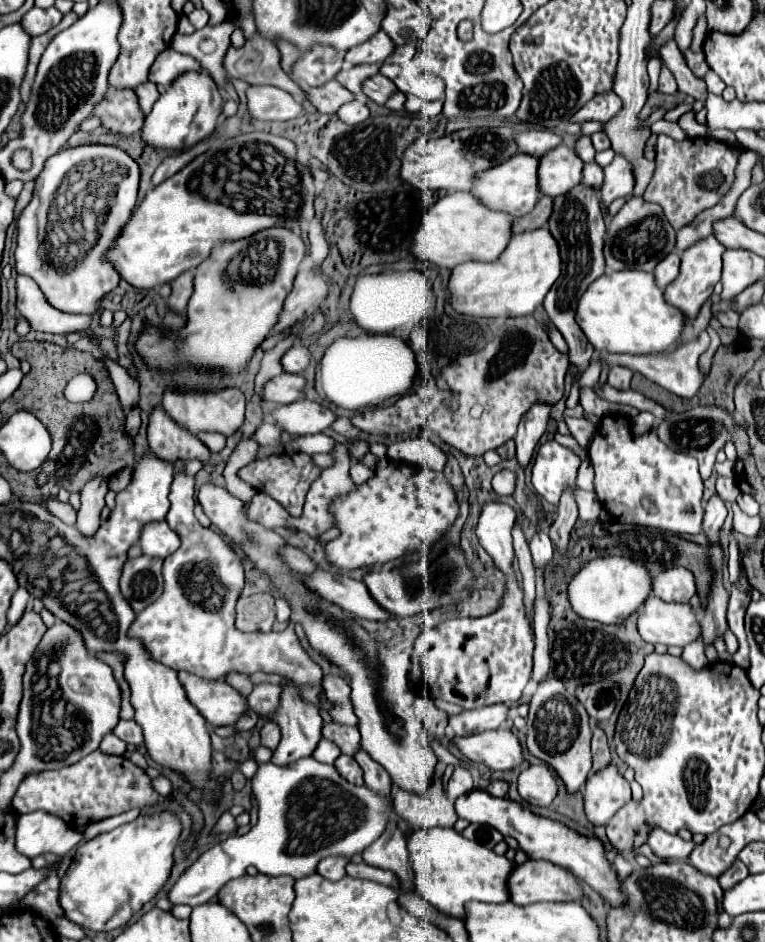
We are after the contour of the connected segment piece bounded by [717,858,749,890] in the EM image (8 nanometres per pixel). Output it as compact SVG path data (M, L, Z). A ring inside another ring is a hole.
M737 858L735 862L733 862L733 866L731 868L727 868L717 880L719 880L719 884L721 884L721 888L723 890L729 890L733 884L737 884L737 882L741 882L743 878L747 878L749 876L749 872L747 872L747 866Z

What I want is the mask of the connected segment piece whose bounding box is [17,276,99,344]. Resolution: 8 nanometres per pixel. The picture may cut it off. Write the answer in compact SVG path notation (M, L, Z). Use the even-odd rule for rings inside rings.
M17 276L17 310L29 320L31 328L49 334L71 334L77 332L99 344L99 336L91 330L91 316L63 314L47 304L43 292L29 276Z

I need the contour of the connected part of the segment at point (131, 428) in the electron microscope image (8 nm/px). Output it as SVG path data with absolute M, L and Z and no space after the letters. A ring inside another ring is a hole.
M133 406L131 410L127 410L127 424L125 424L127 434L129 436L135 436L137 430L139 430L139 424L141 424L141 420L139 420L139 408Z

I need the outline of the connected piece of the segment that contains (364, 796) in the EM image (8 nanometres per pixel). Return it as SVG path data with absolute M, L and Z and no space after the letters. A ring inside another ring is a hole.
M311 756L297 760L287 766L277 764L259 764L259 770L253 784L253 796L257 800L257 824L243 836L229 836L225 842L215 844L211 850L207 850L187 872L177 880L177 884L169 892L169 900L173 904L187 904L191 908L209 902L213 896L217 896L219 888L227 884L227 880L239 878L245 874L249 866L255 866L261 874L269 876L281 876L289 874L293 878L305 878L315 874L319 860L327 856L353 856L361 854L373 840L377 840L377 834L385 828L385 804L373 796L373 792L365 792L365 786L353 786L347 780L343 780L337 770L329 764L321 764L313 760Z

